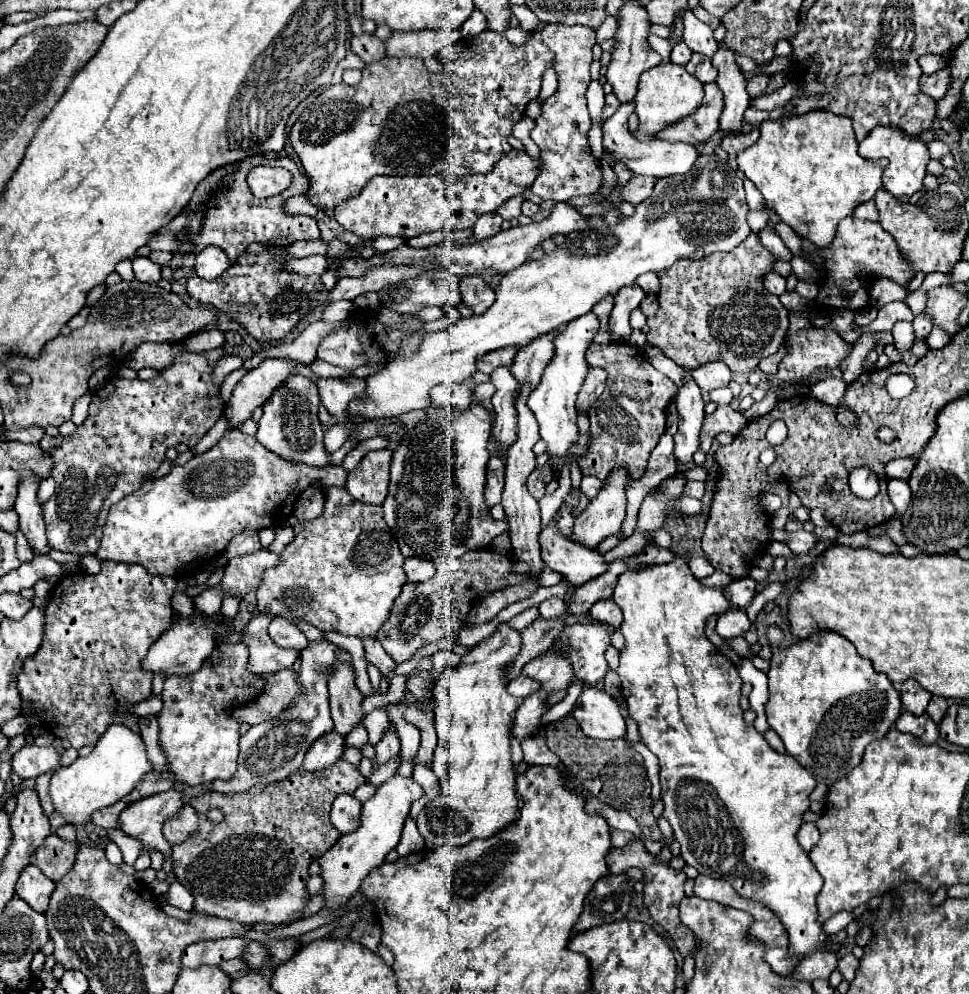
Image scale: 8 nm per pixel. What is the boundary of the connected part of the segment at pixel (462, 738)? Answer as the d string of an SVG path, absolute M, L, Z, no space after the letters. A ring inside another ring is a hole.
M499 622L491 636L469 648L457 666L445 670L435 680L433 698L439 742L431 768L439 780L439 796L423 808L417 818L417 828L427 848L463 846L475 838L489 838L517 816L517 784L511 762L509 726L519 704L515 696L507 694L507 668L519 650L521 632L507 622ZM435 808L441 808L445 820L453 826L451 834L431 832L429 818Z

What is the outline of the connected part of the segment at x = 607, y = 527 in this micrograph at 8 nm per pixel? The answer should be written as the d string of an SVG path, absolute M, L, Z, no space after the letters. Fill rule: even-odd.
M617 466L599 494L587 504L587 508L575 520L573 538L589 548L595 548L603 538L621 532L621 524L627 510L625 486L631 482L627 466Z

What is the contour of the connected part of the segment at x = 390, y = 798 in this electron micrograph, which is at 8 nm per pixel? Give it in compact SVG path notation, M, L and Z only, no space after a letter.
M393 774L387 782L383 782L377 792L363 804L361 808L361 824L355 832L341 836L339 842L327 850L319 864L323 868L321 876L325 880L323 894L327 896L327 906L337 908L347 902L347 898L359 890L361 880L377 866L385 862L385 856L399 844L401 830L405 824L405 818L409 814L409 808L415 800L423 796L423 788L413 778L403 778L399 774Z

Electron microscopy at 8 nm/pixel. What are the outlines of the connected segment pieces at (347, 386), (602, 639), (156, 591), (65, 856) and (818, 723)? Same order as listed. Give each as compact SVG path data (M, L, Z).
M319 378L317 380L319 398L325 404L327 412L335 418L337 424L349 428L349 442L353 442L353 448L357 448L363 440L359 438L361 424L365 418L353 418L349 414L349 402L363 400L367 396L365 380L363 378Z
M591 624L565 626L559 642L571 656L579 680L595 684L607 674L609 664L605 660L605 650L611 646L611 640L603 628Z
M101 562L97 576L77 572L63 576L55 588L49 606L45 608L45 638L41 648L23 662L17 676L17 688L23 698L23 714L33 706L43 714L45 726L49 726L57 738L69 740L77 750L81 746L95 746L103 732L111 724L129 726L139 734L139 716L131 714L131 706L151 696L153 674L143 670L143 658L149 646L171 624L171 596L177 588L175 578L151 576L143 566L125 562Z
M49 834L43 846L39 846L39 850L35 850L31 856L31 864L41 868L43 874L57 882L63 878L63 874L67 874L67 870L71 870L75 862L75 850L77 842L65 842L55 834Z
M817 630L805 640L791 644L773 654L769 668L769 702L767 720L779 734L787 754L811 772L851 772L863 756L869 742L881 740L901 714L901 696L891 680L877 672L871 660L861 658L855 646L831 630Z

